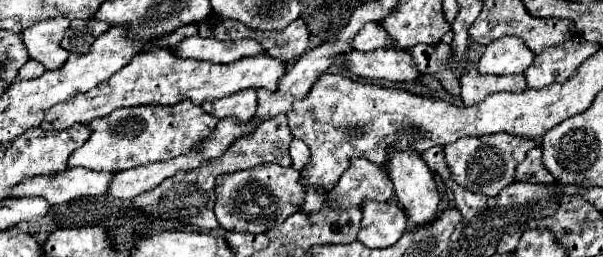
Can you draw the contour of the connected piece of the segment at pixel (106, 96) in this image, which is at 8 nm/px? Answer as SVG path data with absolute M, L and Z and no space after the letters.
M152 49L138 53L126 67L116 71L108 81L100 83L86 93L76 93L72 101L60 103L46 111L48 131L64 131L74 123L90 123L92 119L106 117L108 113L120 107L138 107L138 105L176 105L182 99L192 99L196 105L212 99L220 99L242 89L278 89L280 77L286 73L286 63L270 55L244 57L234 63L214 65L200 63L194 59L180 59L168 49Z

